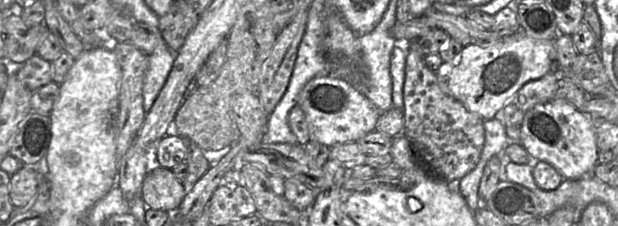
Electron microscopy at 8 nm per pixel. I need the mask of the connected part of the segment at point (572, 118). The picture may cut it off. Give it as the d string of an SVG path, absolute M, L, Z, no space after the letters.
M552 99L529 110L521 129L521 145L530 156L552 165L564 179L578 180L593 174L598 164L596 128L573 105Z

